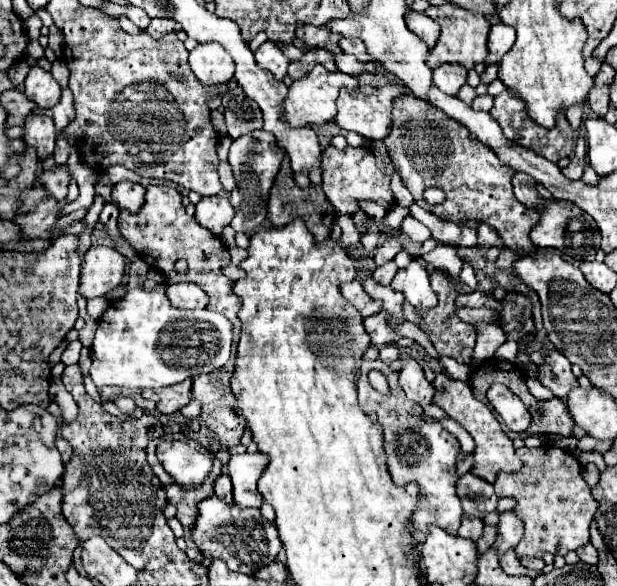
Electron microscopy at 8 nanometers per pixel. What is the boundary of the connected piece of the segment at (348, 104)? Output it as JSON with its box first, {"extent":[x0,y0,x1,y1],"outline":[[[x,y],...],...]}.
{"extent":[333,69,405,141],"outline":[[[383,69],[377,75],[365,75],[357,79],[359,79],[359,87],[353,93],[345,93],[345,89],[341,91],[341,97],[337,99],[337,115],[333,121],[337,123],[339,129],[359,133],[365,139],[371,141],[385,139],[389,135],[393,99],[405,93],[405,89],[401,85],[395,85],[395,77],[391,73],[385,73]]]}

